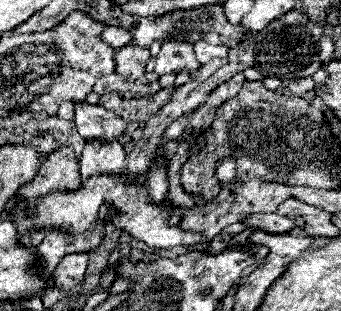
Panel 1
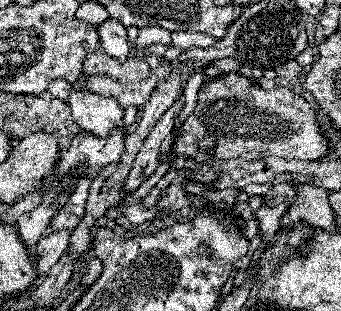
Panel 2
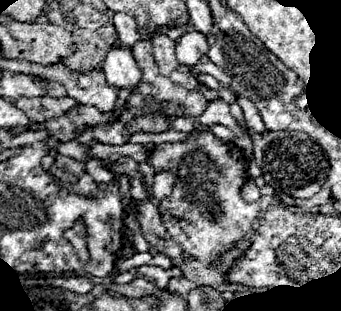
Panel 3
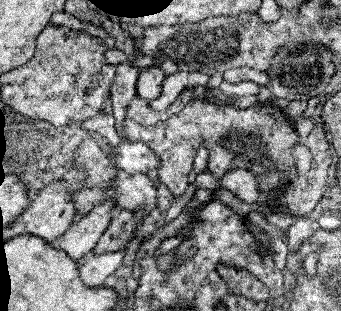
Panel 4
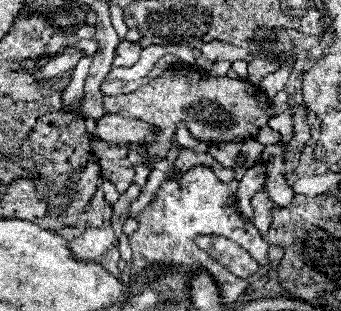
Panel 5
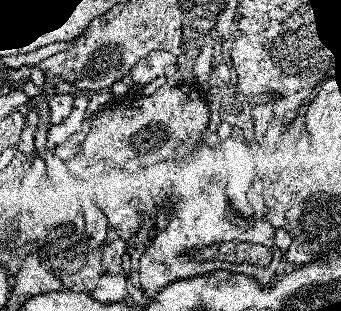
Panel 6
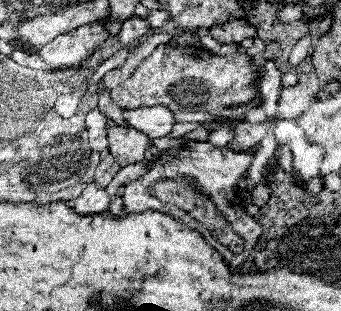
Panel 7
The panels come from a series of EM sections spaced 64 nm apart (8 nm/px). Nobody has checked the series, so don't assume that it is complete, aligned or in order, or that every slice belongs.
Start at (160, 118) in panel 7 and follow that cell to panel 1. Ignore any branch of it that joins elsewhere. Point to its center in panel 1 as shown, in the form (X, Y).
(91, 122)

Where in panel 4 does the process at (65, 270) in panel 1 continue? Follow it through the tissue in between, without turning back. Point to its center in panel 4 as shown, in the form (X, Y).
(95, 272)

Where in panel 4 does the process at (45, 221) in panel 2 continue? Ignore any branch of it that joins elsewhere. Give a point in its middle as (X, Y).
(82, 237)

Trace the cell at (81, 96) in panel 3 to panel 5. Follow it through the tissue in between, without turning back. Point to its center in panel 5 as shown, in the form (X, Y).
(113, 159)

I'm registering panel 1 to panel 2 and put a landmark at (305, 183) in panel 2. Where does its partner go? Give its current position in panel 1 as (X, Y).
(310, 210)

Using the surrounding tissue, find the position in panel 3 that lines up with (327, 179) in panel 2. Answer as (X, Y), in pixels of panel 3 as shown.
(197, 298)

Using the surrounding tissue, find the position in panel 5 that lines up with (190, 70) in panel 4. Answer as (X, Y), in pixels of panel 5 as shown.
(167, 43)

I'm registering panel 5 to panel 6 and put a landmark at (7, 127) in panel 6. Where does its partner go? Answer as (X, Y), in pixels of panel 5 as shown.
(69, 56)

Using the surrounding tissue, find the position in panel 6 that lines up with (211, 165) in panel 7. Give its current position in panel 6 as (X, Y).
(200, 198)

